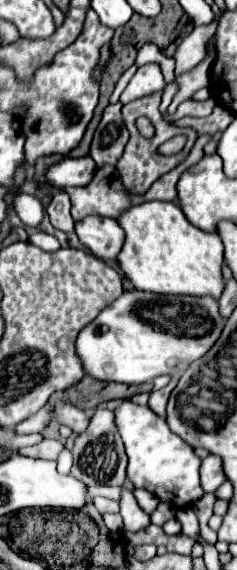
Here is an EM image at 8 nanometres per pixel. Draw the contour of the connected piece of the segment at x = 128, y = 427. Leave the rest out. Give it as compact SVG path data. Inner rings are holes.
M129 399L121 401L121 405L115 407L113 413L115 427L125 443L125 453L129 457L127 477L135 487L147 489L161 501L173 503L175 509L185 509L203 495L203 489L199 485L201 459L193 453L193 449L187 443L183 443L181 437L171 433L163 417L155 415L149 407L135 405Z

